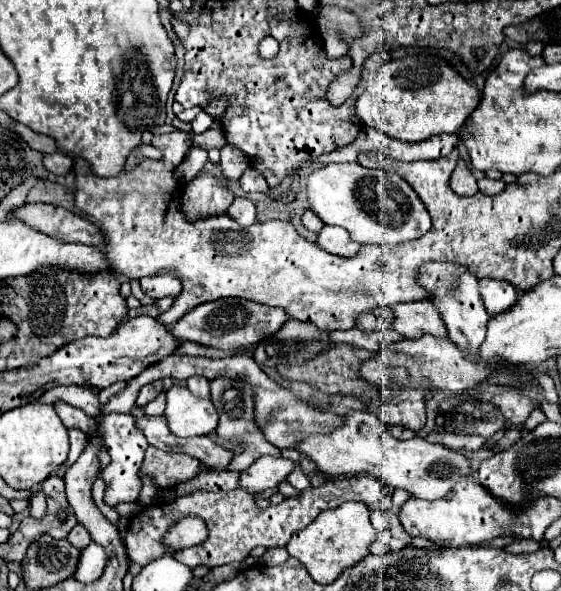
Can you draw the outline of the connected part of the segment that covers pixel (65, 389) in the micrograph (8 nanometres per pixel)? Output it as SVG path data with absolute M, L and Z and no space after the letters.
M53 386L39 400L47 402L47 404L63 400L63 402L75 406L75 408L81 408L91 418L95 418L101 410L97 394L89 388L83 388L83 386Z

